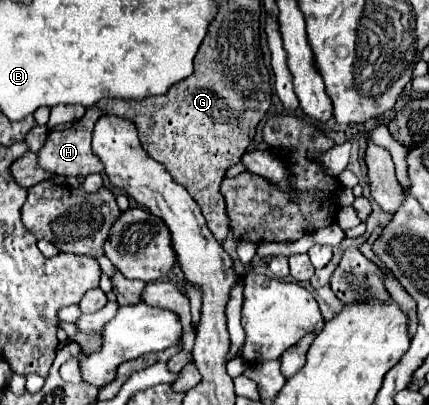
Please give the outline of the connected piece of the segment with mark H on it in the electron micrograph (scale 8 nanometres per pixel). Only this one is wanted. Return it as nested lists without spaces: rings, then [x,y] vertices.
[[[91,106],[87,108],[85,116],[81,120],[77,120],[71,128],[63,130],[63,132],[57,132],[53,130],[45,142],[45,146],[39,150],[39,164],[53,172],[53,174],[59,174],[59,176],[87,176],[87,174],[93,174],[93,172],[103,172],[103,164],[101,160],[93,154],[91,150],[91,134],[93,134],[93,126],[95,122],[103,116],[105,112],[99,108],[99,106]]]

